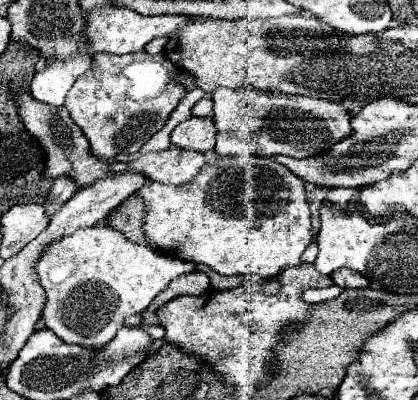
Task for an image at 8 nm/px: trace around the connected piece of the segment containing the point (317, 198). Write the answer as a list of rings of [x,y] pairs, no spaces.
[[[307,183],[307,203],[309,203],[309,209],[311,209],[311,213],[313,213],[313,225],[319,225],[319,207],[321,207],[321,203],[325,201],[325,195],[327,195],[327,187],[319,187],[319,185],[315,185],[311,191],[309,191],[309,183]]]

